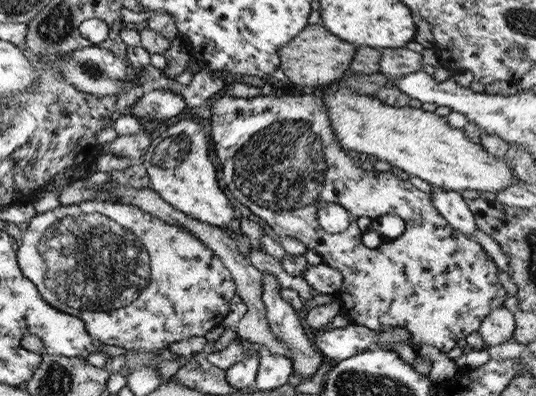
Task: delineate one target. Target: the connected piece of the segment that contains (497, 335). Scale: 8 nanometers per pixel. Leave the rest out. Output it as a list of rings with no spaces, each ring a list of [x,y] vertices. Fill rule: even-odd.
[[[503,306],[493,308],[479,324],[476,331],[484,341],[484,346],[495,347],[512,339],[514,332],[513,310]]]

